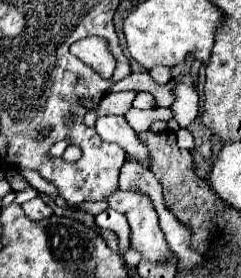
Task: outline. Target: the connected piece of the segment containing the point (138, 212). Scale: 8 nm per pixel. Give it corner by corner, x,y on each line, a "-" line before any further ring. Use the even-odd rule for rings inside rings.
134,189
118,190
114,195
106,197
104,201
110,203
112,209
126,215
132,229
130,245
136,247
144,259
160,261
170,255
170,247
158,225
156,209
146,193
134,191

